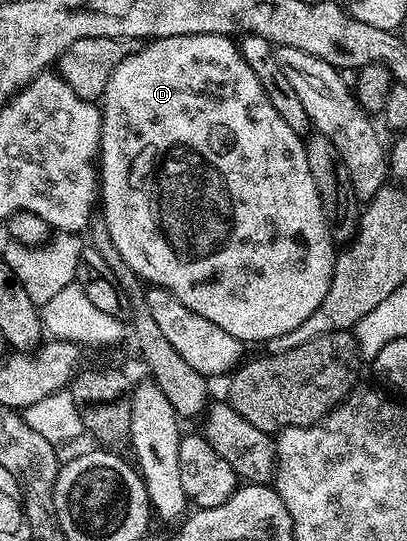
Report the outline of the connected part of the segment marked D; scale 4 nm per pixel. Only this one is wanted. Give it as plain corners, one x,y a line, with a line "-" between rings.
183,34
179,38
152,39
138,48
141,49
130,51
127,59
115,68
99,104
99,208
105,211
103,219
111,234
111,242
115,242
115,250
123,254
123,262
127,262
146,285
171,290
187,310
203,314
207,322
215,322
215,326
227,330
227,334
236,340
268,342
271,338
279,338
279,334
295,330
295,326
303,326
303,322
319,310
319,302
327,298
335,259
335,245
329,237
319,190
315,190
311,170
307,170
305,140
279,118
275,106
271,106
271,98
263,94
259,78
255,78
251,66
247,66
236,39
219,34

